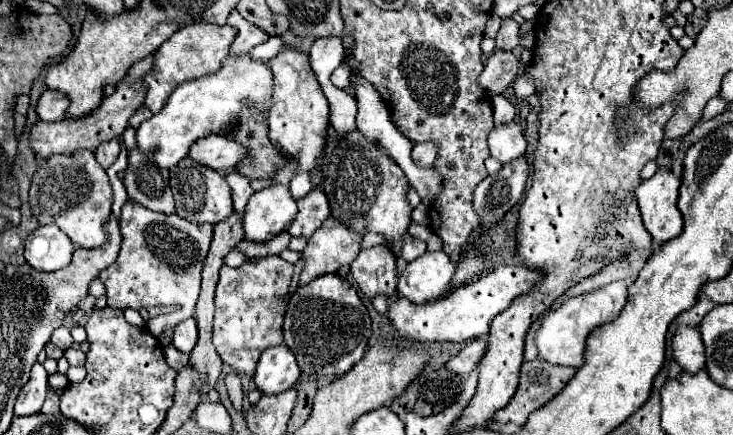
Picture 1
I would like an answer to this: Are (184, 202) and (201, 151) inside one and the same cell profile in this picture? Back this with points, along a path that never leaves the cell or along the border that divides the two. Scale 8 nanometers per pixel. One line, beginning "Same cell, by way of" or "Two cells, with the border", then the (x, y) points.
Two cells, with the border (188, 156), (195, 162), (199, 162), (199, 164), (207, 166), (207, 168), (212, 168), (213, 170), (217, 170), (217, 172), (222, 172), (224, 174)

